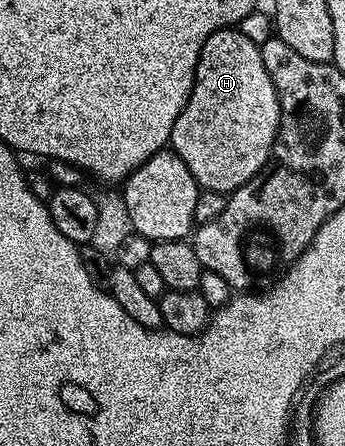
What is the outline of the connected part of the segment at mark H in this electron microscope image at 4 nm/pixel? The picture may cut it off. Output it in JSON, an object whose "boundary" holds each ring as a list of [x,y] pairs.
{"boundary":[[[240,29],[217,31],[204,41],[204,49],[200,49],[192,93],[180,117],[176,117],[176,125],[172,125],[169,146],[178,154],[180,161],[188,165],[188,173],[192,173],[201,190],[229,193],[259,174],[266,162],[271,162],[281,116],[272,77],[268,69],[264,69],[261,46],[248,41]]]}

